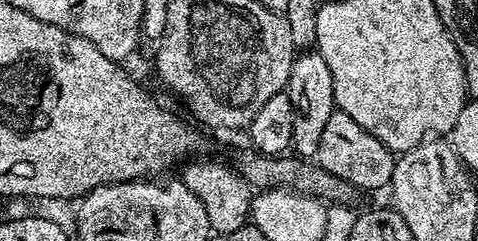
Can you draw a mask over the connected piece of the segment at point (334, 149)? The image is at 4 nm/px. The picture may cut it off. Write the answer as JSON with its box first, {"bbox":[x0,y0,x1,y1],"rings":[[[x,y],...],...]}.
{"bbox":[316,109,396,191],"rings":[[[335,109],[324,124],[323,137],[316,154],[316,162],[334,177],[348,182],[359,191],[380,190],[389,187],[395,170],[396,156],[379,139],[368,134],[348,114]]]}

